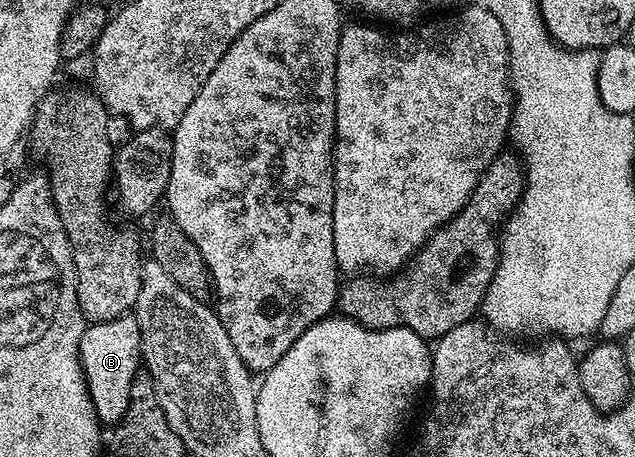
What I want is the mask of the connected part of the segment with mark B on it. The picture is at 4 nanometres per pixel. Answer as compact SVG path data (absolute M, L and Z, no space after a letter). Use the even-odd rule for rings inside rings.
M135 314L85 326L80 342L80 364L84 370L84 380L88 382L90 401L101 424L119 424L128 408L134 377L142 367L140 330Z

